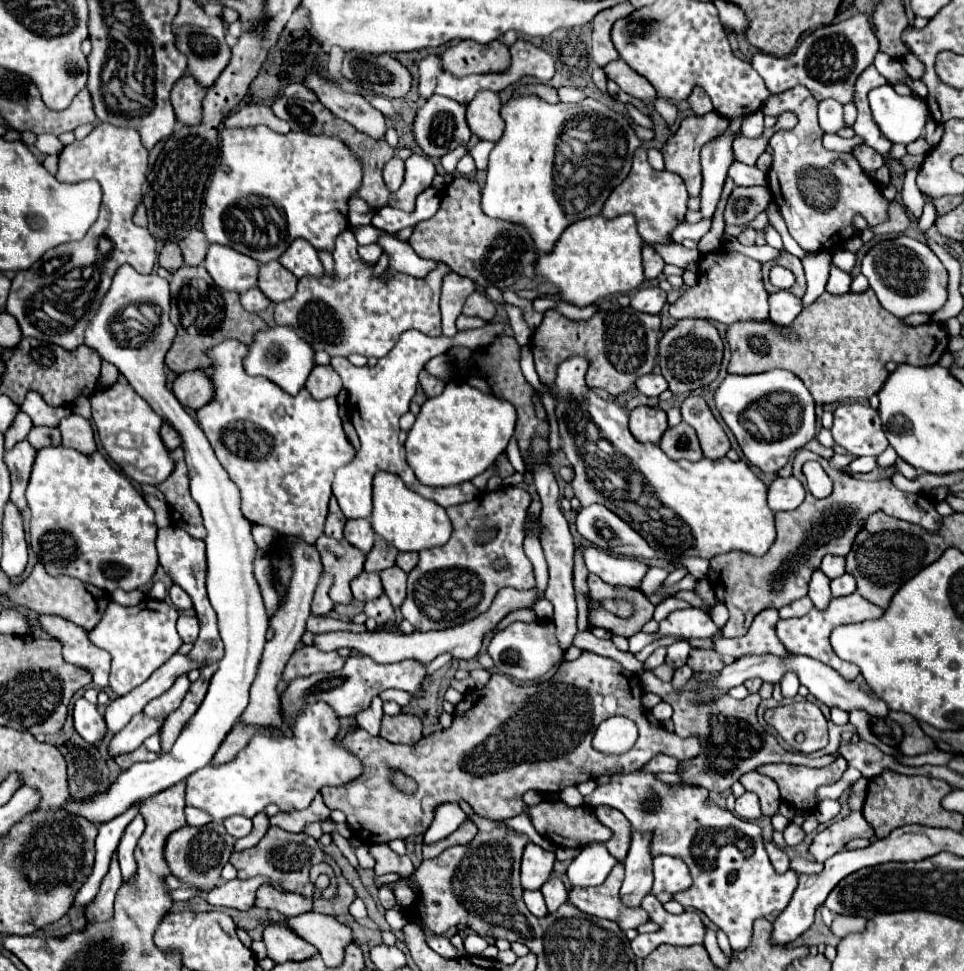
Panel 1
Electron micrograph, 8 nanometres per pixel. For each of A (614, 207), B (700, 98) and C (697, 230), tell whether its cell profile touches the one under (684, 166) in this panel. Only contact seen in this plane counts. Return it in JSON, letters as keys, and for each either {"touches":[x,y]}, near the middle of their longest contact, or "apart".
{"A":{"touches":[681,178]},"B":{"touches":[701,114]},"C":"apart"}

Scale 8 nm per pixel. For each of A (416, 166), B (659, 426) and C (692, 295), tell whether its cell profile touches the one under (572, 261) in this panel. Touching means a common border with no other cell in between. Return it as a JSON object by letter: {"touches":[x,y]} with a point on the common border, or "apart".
{"A":"apart","B":"apart","C":"apart"}

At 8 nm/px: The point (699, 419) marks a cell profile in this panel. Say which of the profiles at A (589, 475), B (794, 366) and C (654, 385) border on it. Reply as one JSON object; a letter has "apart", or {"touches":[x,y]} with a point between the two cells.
{"A":{"touches":[714,458]},"B":"apart","C":"apart"}

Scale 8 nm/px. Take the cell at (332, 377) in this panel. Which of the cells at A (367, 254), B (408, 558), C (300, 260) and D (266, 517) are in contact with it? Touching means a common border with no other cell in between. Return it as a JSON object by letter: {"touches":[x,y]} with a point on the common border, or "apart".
{"A":"apart","B":"apart","C":"apart","D":{"touches":[318,399]}}

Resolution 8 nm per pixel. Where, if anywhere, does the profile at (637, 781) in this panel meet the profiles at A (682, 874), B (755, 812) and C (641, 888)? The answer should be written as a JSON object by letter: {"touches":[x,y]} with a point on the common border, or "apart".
{"A":{"touches":[683,864]},"B":{"touches":[743,817]},"C":{"touches":[649,841]}}

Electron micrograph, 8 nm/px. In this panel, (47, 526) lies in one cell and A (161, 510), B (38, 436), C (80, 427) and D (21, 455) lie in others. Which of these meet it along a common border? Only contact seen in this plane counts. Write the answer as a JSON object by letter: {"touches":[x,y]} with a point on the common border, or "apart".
{"A":{"touches":[152,509]},"B":{"touches":[48,446]},"C":{"touches":[78,450]},"D":{"touches":[29,479]}}

